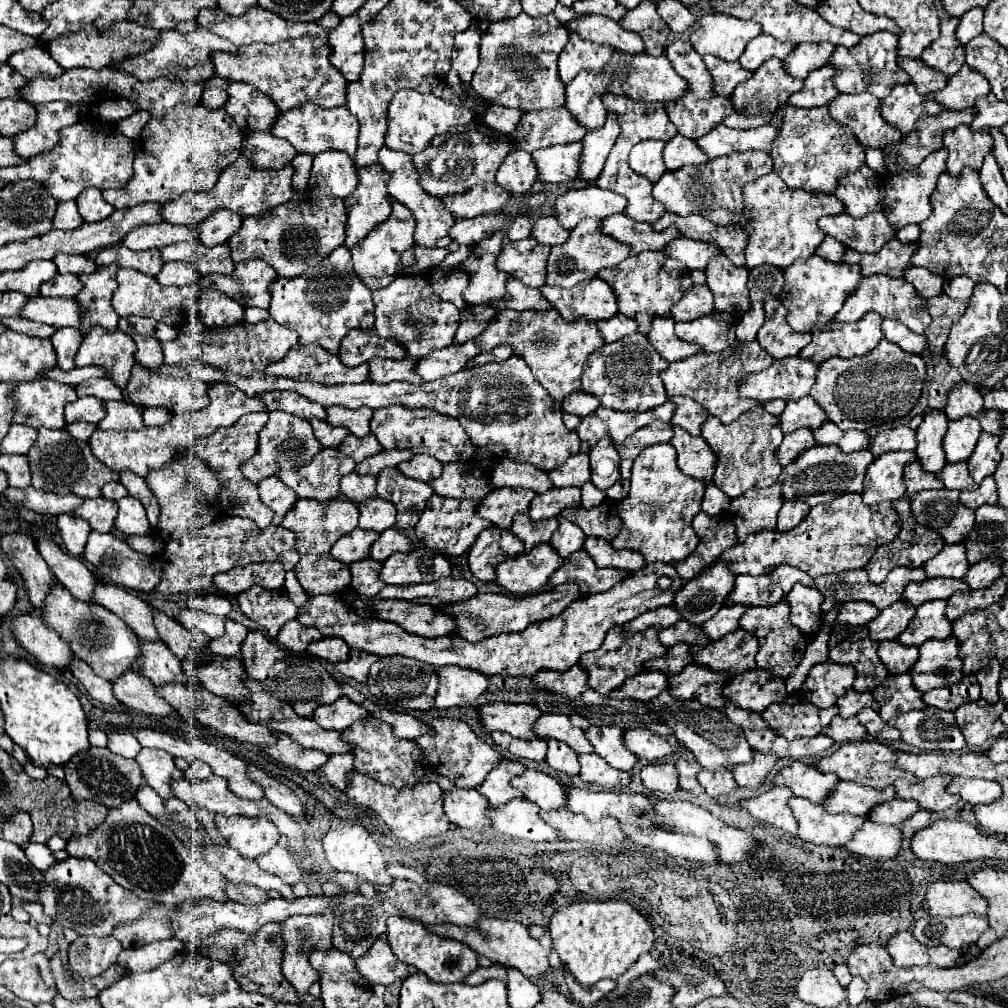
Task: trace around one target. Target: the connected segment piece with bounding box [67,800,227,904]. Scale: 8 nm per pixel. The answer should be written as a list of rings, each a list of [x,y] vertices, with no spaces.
[[[125,802],[119,808],[109,810],[105,824],[87,836],[75,836],[67,842],[67,852],[73,858],[91,858],[101,870],[105,870],[119,886],[137,894],[139,898],[157,900],[163,904],[177,904],[189,898],[213,898],[225,900],[225,878],[205,866],[189,846],[177,842],[175,834],[169,834],[155,818],[149,818],[141,810],[139,802]]]

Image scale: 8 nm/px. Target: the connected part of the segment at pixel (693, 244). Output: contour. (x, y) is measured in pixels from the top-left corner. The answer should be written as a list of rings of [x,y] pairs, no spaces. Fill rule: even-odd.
[[[675,238],[673,242],[669,242],[663,248],[663,254],[683,262],[689,270],[693,268],[705,268],[705,262],[713,256],[719,254],[717,246],[709,244],[709,242],[697,242],[697,240],[689,240],[689,238]]]

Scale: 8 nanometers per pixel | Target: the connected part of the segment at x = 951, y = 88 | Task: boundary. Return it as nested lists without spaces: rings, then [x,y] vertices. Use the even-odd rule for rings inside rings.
[[[963,64],[961,72],[957,72],[953,78],[949,78],[947,86],[941,92],[931,94],[927,98],[939,102],[945,110],[965,110],[965,108],[973,106],[977,96],[985,96],[989,92],[991,92],[991,86],[989,86],[987,78],[981,72]]]

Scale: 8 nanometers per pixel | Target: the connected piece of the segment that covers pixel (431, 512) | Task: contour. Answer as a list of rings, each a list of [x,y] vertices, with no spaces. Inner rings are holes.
[[[433,494],[415,526],[415,534],[417,538],[433,550],[439,550],[445,556],[461,556],[463,552],[469,550],[469,546],[475,542],[477,534],[485,528],[491,526],[489,520],[473,514],[477,502],[469,502],[469,500],[455,500],[455,498],[441,498],[437,494]]]

